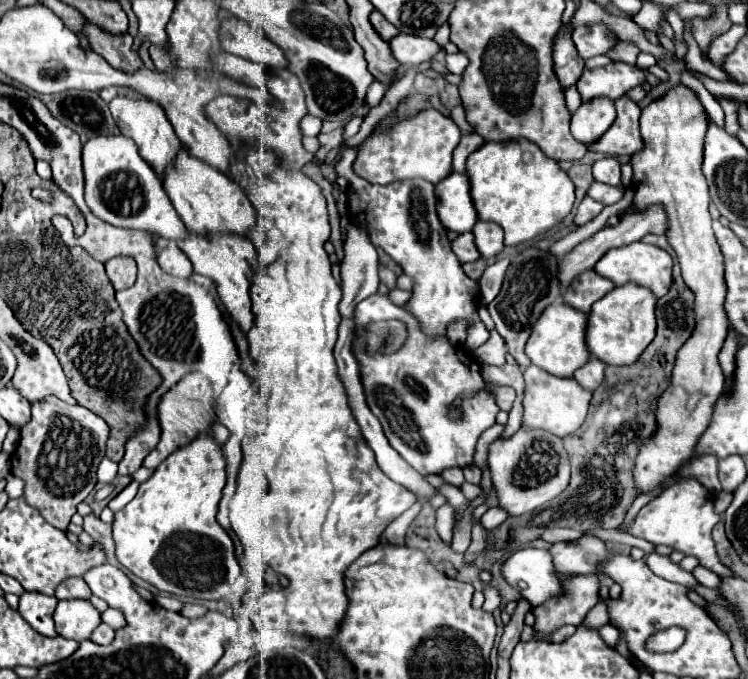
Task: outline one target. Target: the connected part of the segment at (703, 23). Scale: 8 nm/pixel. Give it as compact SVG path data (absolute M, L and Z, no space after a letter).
M726 5L714 6L714 12L708 18L692 18L690 20L692 36L698 42L704 60L710 60L708 48L712 44L712 38L718 38L720 34L727 32L732 26L727 9Z

